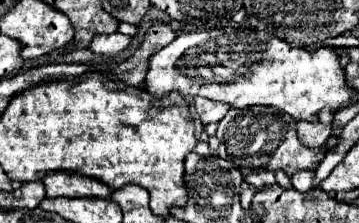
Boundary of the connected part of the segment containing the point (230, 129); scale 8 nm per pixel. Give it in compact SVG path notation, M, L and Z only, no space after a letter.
M252 107L252 109L230 109L226 117L218 123L216 137L222 141L218 149L218 157L230 161L242 175L248 175L252 171L278 171L282 169L288 177L292 177L300 169L316 169L318 163L324 159L324 155L336 147L340 141L338 137L330 137L320 147L308 147L296 137L296 121L288 117L288 113L280 109L264 109L264 107Z

